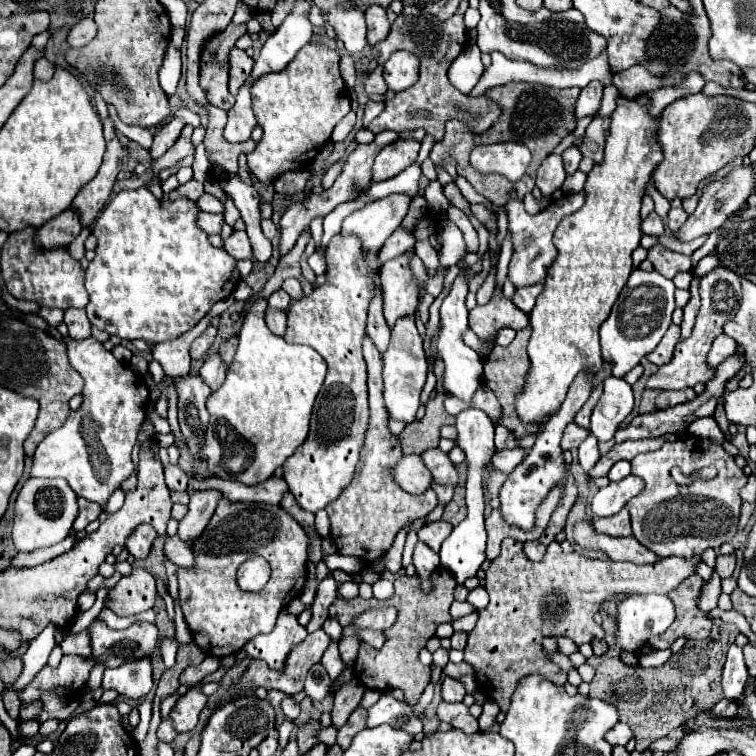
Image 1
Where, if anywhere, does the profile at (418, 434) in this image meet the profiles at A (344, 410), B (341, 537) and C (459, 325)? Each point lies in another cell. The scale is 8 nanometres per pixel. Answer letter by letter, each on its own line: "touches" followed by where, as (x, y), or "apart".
A: apart
B: touches (400, 446)
C: touches (442, 388)

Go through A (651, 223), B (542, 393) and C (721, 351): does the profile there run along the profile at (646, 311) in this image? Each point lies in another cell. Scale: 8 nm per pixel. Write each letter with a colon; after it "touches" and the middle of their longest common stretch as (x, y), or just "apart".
A: apart
B: touches (608, 314)
C: apart

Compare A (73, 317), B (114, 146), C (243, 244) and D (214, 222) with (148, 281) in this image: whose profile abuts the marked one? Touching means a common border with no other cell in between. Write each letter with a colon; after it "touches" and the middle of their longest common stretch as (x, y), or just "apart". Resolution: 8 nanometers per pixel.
A: touches (88, 317)
B: touches (100, 212)
C: touches (229, 253)
D: touches (200, 226)

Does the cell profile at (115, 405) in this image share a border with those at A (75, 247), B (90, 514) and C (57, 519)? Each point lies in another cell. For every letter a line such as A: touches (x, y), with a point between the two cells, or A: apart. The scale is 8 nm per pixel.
A: apart
B: touches (91, 500)
C: touches (58, 477)

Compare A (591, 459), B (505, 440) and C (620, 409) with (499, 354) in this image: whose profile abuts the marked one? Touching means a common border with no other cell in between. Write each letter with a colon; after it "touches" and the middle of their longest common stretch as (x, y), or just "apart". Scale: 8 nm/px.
A: apart
B: touches (508, 429)
C: apart

